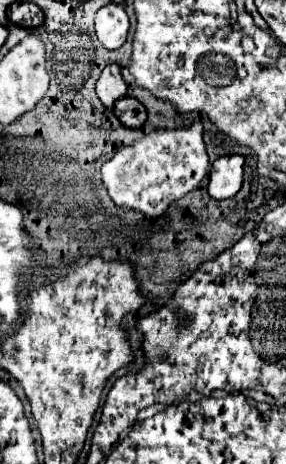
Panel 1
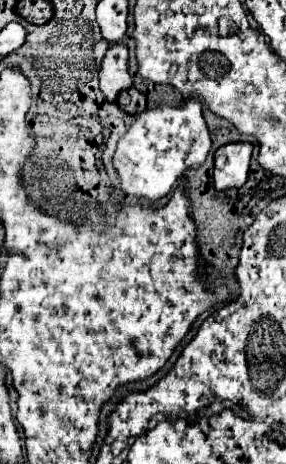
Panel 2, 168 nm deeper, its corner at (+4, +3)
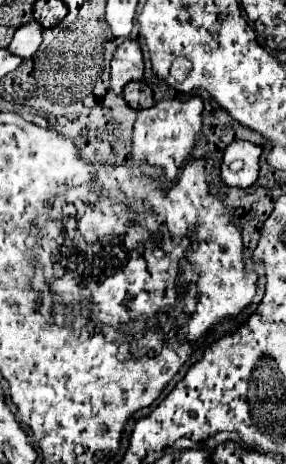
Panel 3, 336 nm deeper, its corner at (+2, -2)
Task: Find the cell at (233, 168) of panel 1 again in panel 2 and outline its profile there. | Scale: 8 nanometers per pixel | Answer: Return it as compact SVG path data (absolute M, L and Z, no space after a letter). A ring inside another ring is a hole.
M248 142L226 144L216 150L214 160L214 188L228 190L240 188L248 178L252 146Z

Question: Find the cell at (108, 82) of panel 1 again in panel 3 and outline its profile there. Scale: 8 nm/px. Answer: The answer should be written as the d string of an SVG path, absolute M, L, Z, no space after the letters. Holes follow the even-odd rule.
M126 39L120 43L112 57L112 69L110 69L110 89L114 93L122 93L124 85L130 81L140 81L144 73L144 59L142 49L138 41Z

